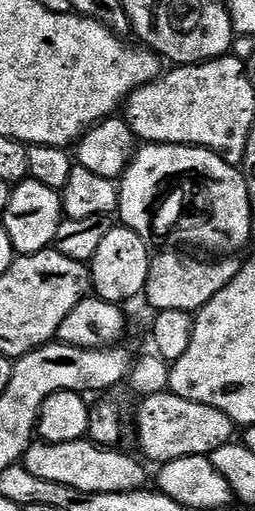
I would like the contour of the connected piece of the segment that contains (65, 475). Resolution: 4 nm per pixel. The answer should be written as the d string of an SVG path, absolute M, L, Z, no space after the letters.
M90 440L77 442L45 442L32 441L25 455L25 465L33 476L41 476L41 480L53 480L56 484L69 484L69 488L77 488L81 492L100 494L101 492L129 492L130 490L142 490L148 485L147 474L143 471L144 463L138 457L130 458L122 454L122 449L96 446Z

